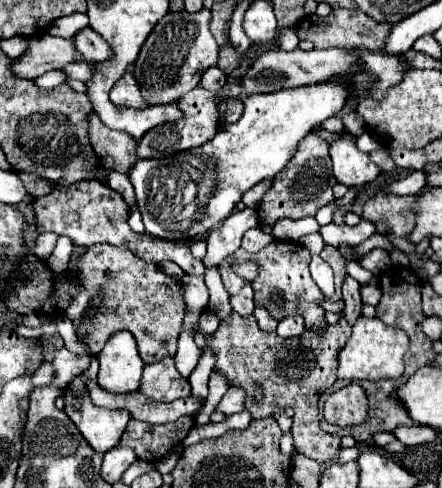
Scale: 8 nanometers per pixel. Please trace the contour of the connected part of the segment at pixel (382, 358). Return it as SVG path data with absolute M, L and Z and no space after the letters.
M358 317L338 361L338 379L398 379L404 373L402 357L408 345L408 335L402 329L384 325L376 317Z

